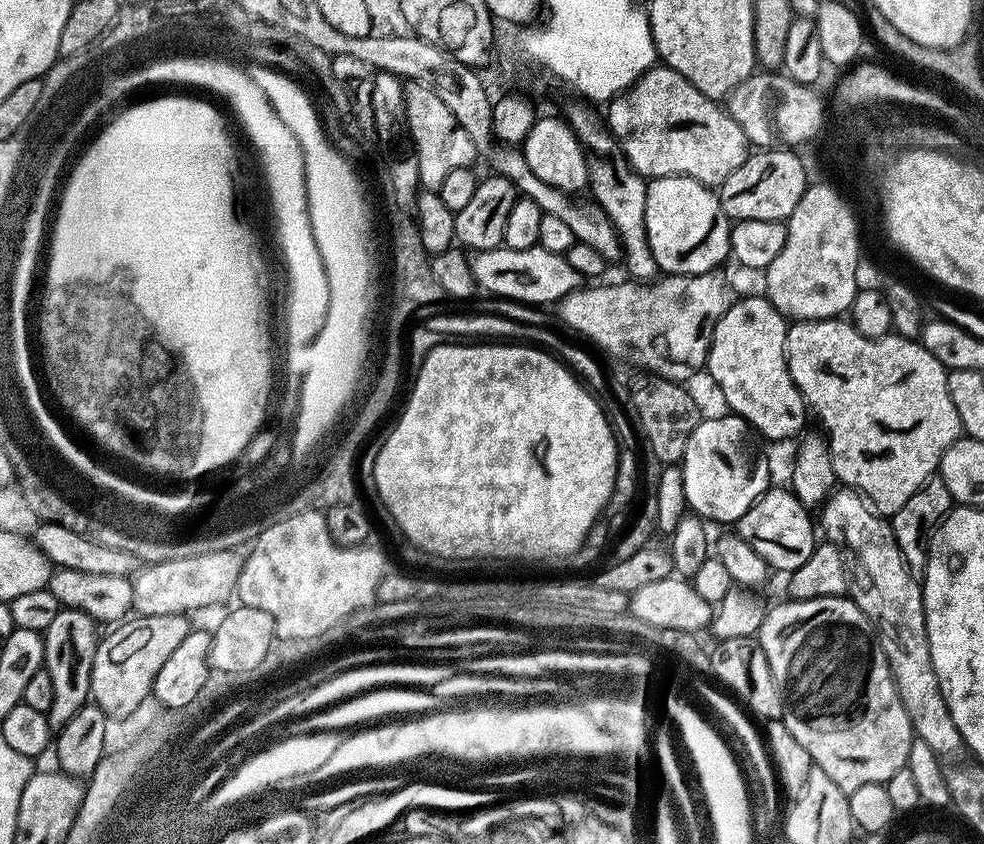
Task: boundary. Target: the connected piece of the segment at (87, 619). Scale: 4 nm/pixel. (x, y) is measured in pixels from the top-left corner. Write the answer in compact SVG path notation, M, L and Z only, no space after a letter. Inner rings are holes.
M62 608L53 622L44 633L44 663L45 668L53 679L54 703L49 712L46 713L49 724L54 730L63 728L66 721L74 716L78 709L84 707L89 701L92 685L93 654L96 652L98 635L94 630L95 620L84 611L77 608Z

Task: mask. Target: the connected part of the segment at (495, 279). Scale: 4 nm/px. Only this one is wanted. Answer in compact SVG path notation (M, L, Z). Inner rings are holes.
M539 246L527 248L526 250L514 250L513 248L498 247L491 248L485 252L476 252L471 257L470 265L477 285L488 292L493 292L493 297L506 300L521 300L524 304L533 306L545 306L544 304L555 305L557 302L569 296L574 289L581 287L582 277L574 266L570 266L567 255L559 252L551 252Z

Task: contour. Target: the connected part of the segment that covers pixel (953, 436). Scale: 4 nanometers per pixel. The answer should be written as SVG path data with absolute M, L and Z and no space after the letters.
M844 318L802 320L789 327L784 352L788 355L788 373L792 376L793 382L796 383L796 389L803 394L805 405L810 409L811 415L813 412L824 423L825 430L823 429L823 431L826 433L828 452L832 455L832 465L837 481L867 497L871 507L885 518L890 518L898 510L902 510L902 506L908 501L910 494L919 490L927 480L933 479L946 450L961 439L962 429L958 410L954 410L954 401L950 398L950 390L948 389L949 369L941 365L938 358L915 339L899 334L885 334L875 338L863 336L855 326Z

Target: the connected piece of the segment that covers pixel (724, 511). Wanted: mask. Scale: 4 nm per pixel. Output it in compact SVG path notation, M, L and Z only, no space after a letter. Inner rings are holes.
M727 414L717 420L701 419L686 442L682 461L686 504L705 521L740 520L769 487L767 462L764 458L752 461L748 432L749 425L739 416Z

